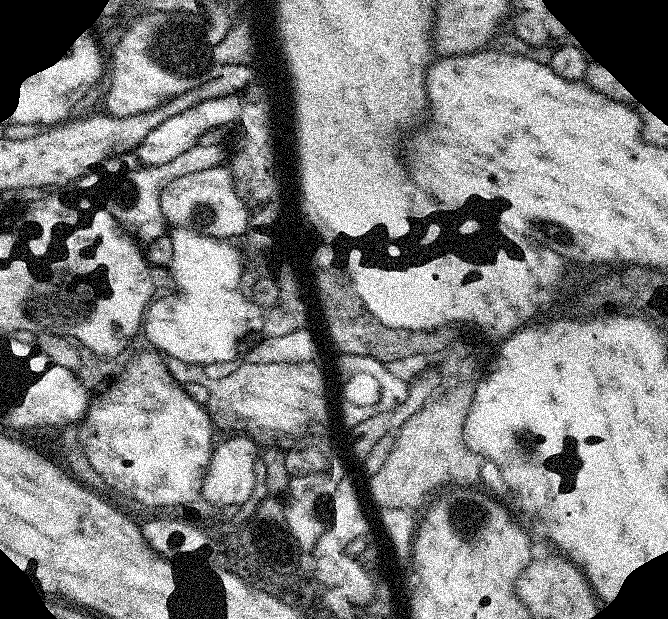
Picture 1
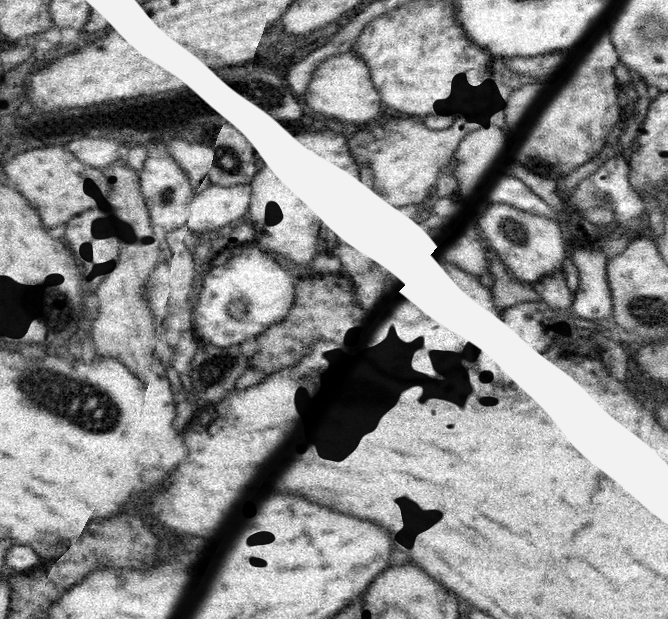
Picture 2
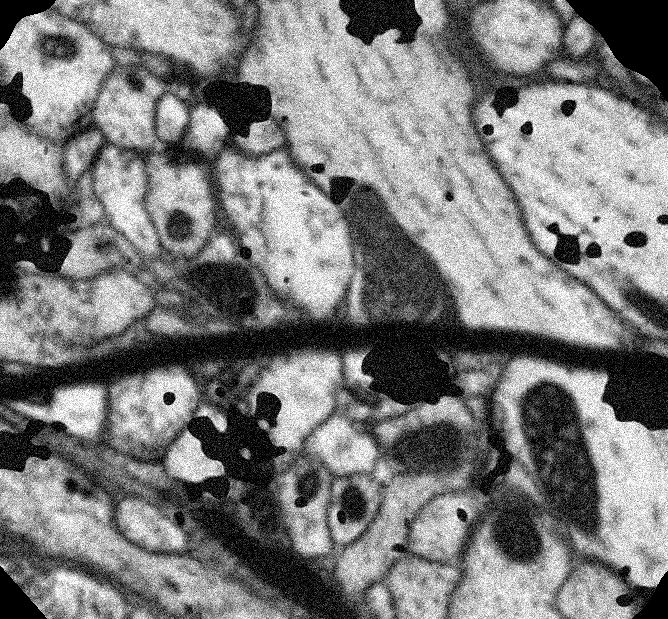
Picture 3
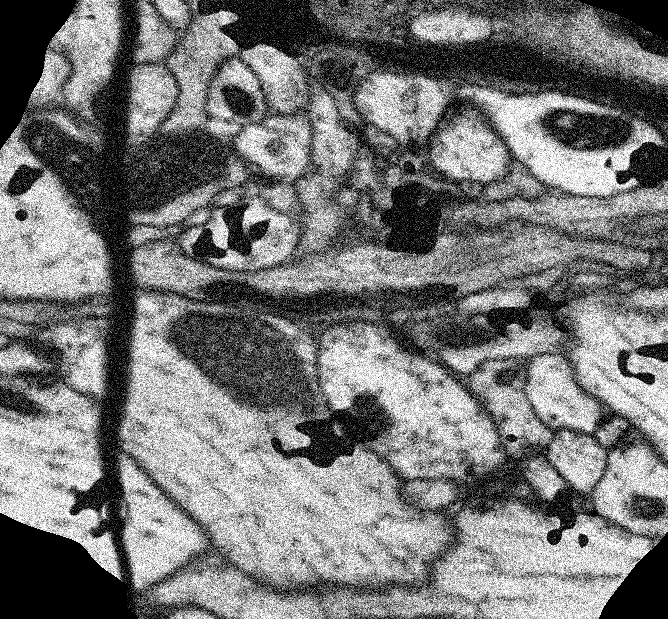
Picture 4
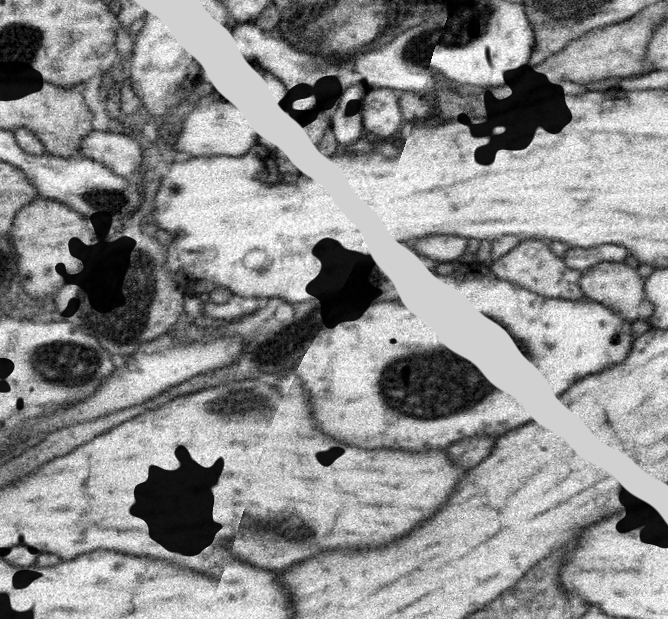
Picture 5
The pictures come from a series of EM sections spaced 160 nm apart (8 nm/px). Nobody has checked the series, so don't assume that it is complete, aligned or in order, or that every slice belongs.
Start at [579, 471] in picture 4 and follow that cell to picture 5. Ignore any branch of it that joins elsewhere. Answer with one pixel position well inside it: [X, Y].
[614, 284]

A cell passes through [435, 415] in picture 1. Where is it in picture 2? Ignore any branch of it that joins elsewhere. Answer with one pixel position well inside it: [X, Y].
[128, 328]

